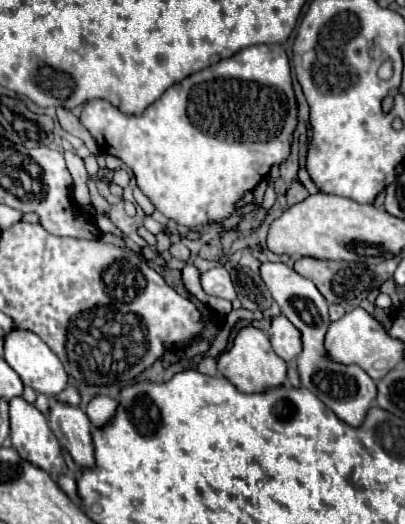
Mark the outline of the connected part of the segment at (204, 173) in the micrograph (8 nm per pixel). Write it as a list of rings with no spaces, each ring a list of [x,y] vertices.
[[[268,44],[268,46],[250,46],[250,48],[244,48],[238,54],[234,54],[232,58],[220,60],[216,66],[208,66],[208,68],[204,68],[204,70],[188,76],[188,78],[184,78],[182,82],[170,86],[160,96],[160,100],[156,100],[152,106],[148,106],[144,110],[144,114],[140,118],[122,114],[110,102],[92,100],[92,102],[84,104],[82,114],[80,114],[80,122],[96,138],[98,148],[102,152],[120,158],[134,172],[138,188],[150,198],[150,202],[154,204],[156,210],[160,210],[166,218],[170,218],[170,220],[174,220],[174,222],[178,222],[178,224],[182,224],[186,228],[202,228],[206,224],[214,224],[214,222],[222,222],[222,220],[230,218],[236,212],[236,202],[242,200],[244,194],[252,192],[256,188],[256,184],[260,180],[264,180],[264,176],[270,172],[270,168],[274,164],[282,164],[282,162],[288,160],[288,156],[290,156],[290,140],[292,140],[292,134],[294,134],[294,130],[298,126],[298,104],[296,104],[296,98],[294,98],[288,56],[286,56],[286,52],[284,52],[284,48],[280,44]]]

